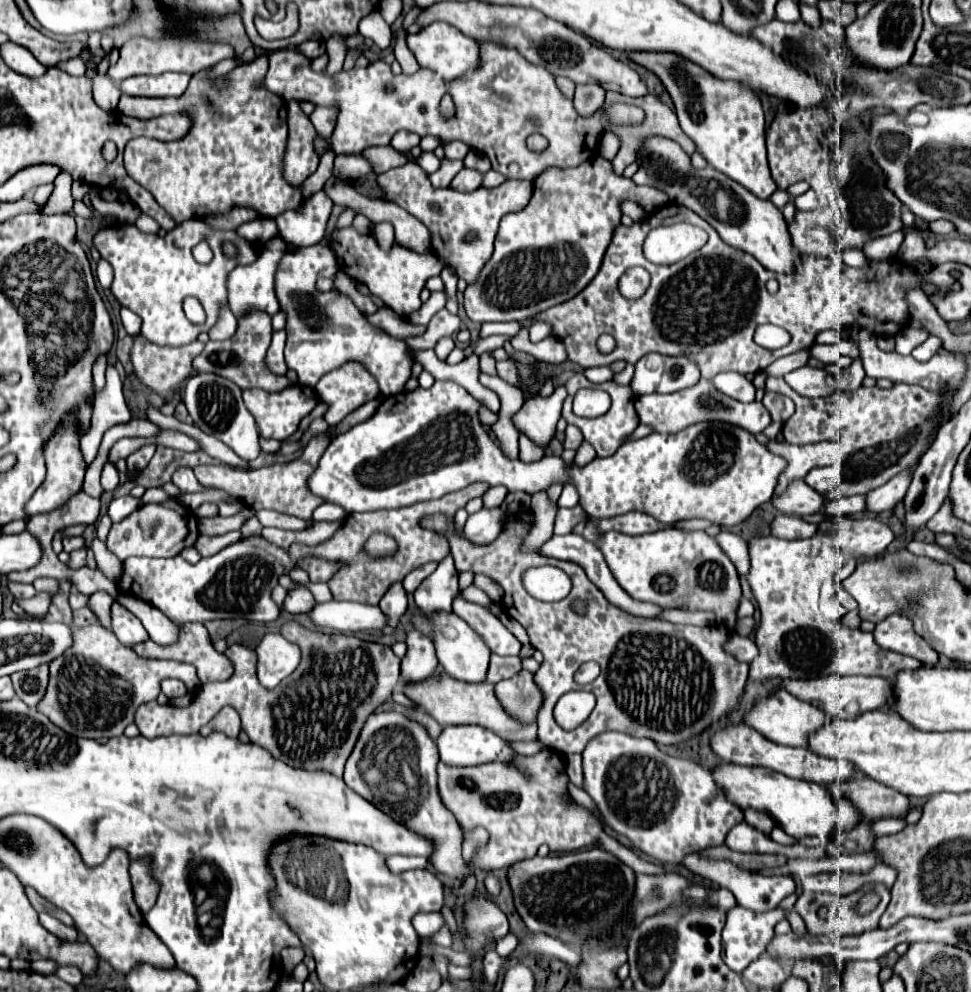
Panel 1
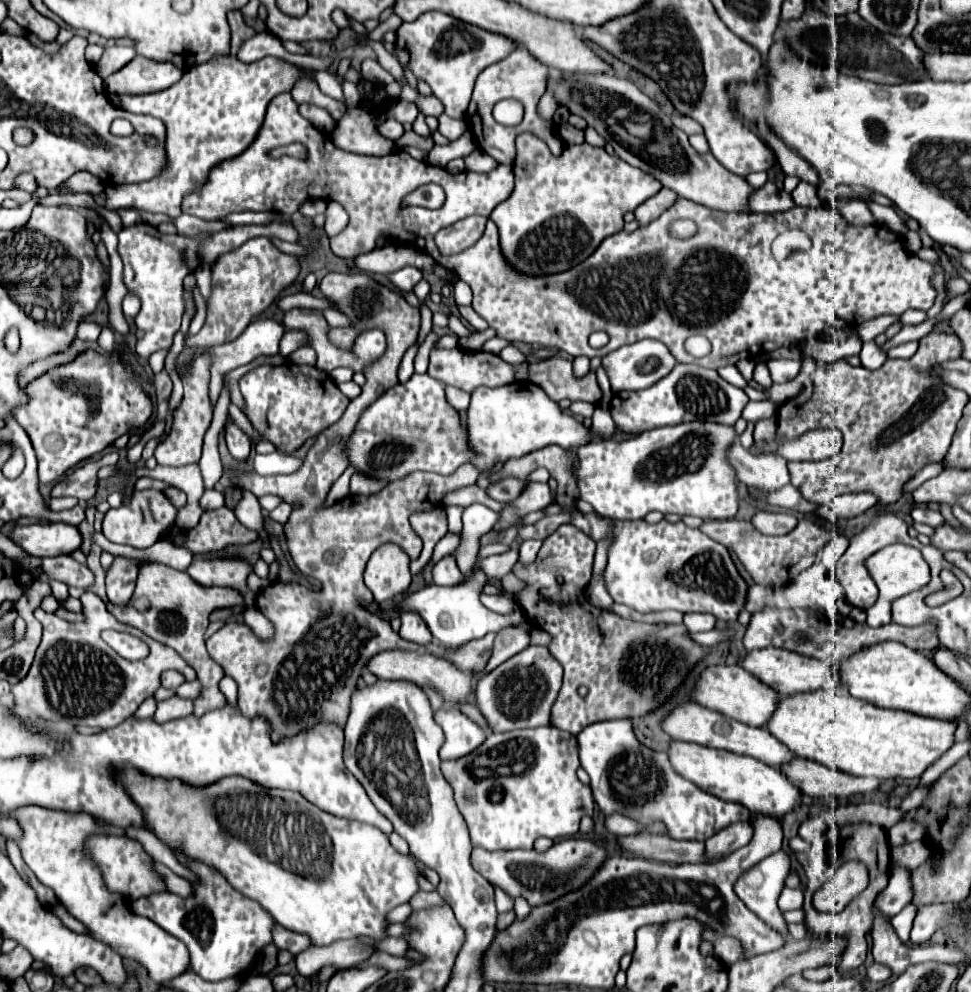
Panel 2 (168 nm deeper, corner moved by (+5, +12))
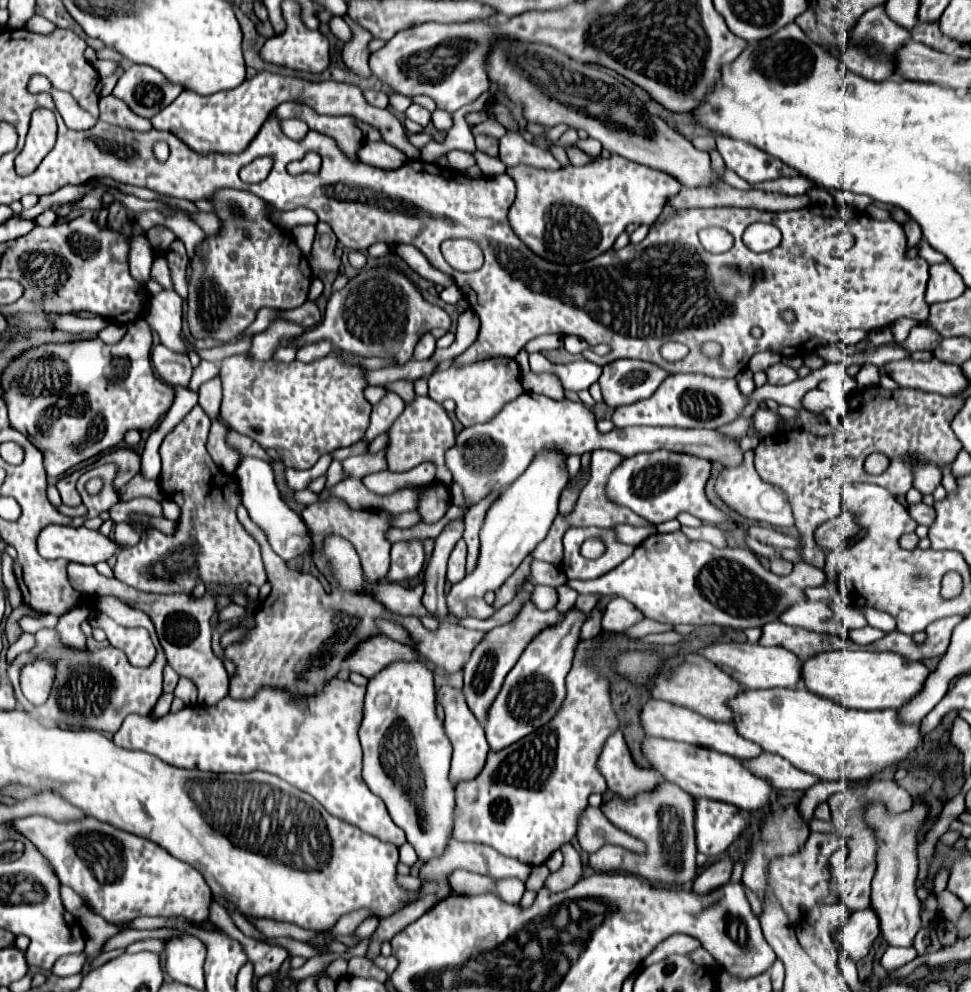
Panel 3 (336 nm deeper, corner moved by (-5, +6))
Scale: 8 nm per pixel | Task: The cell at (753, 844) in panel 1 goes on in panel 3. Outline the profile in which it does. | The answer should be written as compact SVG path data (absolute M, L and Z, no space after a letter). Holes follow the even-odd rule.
M720 859L712 865L708 865L696 879L694 879L694 891L696 893L708 893L720 885L724 885L730 879L734 861L732 859Z

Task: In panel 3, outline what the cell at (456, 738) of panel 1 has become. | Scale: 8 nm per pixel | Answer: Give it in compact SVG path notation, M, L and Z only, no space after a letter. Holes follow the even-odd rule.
M446 685L440 687L438 693L440 693L440 703L444 705L444 713L446 713L444 729L446 729L446 735L450 737L450 741L452 741L452 747L454 747L452 767L450 767L450 779L456 785L462 779L476 777L476 771L480 771L484 767L484 763L486 763L486 755L488 755L490 747L488 747L486 737L484 737L482 725L476 721L476 717L472 715L472 711L468 709L468 705L464 701L464 693L460 689L446 687Z

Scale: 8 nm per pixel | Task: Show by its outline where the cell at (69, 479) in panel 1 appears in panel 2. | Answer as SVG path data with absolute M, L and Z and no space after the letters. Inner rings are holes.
M84 351L74 361L40 375L22 391L28 401L14 407L12 417L32 439L40 483L62 477L78 461L112 445L122 433L144 427L152 415L150 395L144 391L134 367L122 361L122 351L112 355Z

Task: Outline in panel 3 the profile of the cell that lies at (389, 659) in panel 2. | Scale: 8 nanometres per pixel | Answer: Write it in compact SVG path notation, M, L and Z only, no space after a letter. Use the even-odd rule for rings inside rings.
M378 635L372 637L368 641L364 641L354 655L350 655L350 659L346 659L344 667L360 673L364 677L374 677L376 673L380 673L384 667L392 665L394 661L406 661L406 663L414 663L414 661L422 661L432 673L440 673L440 675L448 675L444 669L434 667L434 663L430 663L428 659L424 659L416 649L412 649L410 645L398 643L390 637Z

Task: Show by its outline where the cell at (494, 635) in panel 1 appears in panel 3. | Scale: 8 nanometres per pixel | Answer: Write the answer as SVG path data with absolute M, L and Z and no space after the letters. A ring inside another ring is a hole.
M460 539L448 559L448 581L458 583L466 575L466 543Z

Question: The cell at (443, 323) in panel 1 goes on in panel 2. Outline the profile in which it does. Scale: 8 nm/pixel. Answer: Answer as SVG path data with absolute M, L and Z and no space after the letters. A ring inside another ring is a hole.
M324 309L324 319L328 321L328 325L348 325L348 317L344 317L342 313L334 311L334 309Z

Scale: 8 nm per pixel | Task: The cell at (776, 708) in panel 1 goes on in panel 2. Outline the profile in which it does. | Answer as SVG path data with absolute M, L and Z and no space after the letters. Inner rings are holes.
M710 665L696 679L690 699L706 709L718 711L718 713L722 713L730 719L736 719L740 723L746 723L750 727L762 727L770 719L770 713L774 711L780 695L774 693L762 681L754 679L750 673L746 673L738 665Z

